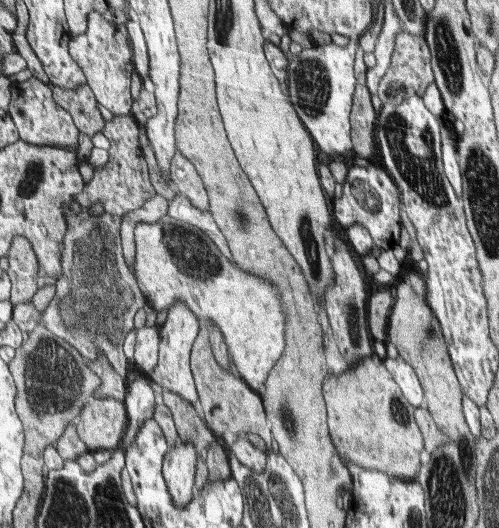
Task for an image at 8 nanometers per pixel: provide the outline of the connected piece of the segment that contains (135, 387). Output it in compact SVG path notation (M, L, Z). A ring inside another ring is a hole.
M137 371L135 380L128 386L128 392L123 402L127 406L130 422L120 447L123 452L126 452L126 448L134 440L135 433L141 427L142 422L154 417L156 401L151 381L149 376Z

